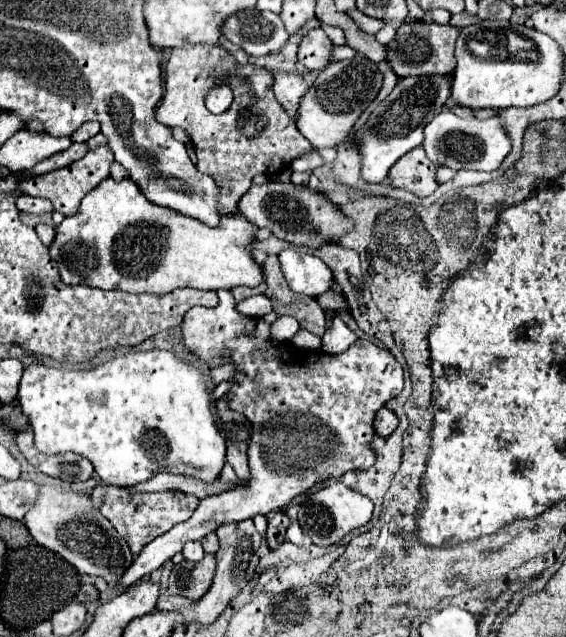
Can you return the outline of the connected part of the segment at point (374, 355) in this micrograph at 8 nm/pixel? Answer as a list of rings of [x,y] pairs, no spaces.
[[[218,290],[218,296],[220,304],[216,308],[190,308],[186,312],[182,322],[184,346],[190,352],[198,354],[208,366],[220,366],[226,362],[236,364],[234,386],[228,392],[228,404],[232,410],[242,412],[250,420],[254,430],[254,438],[248,446],[250,482],[246,488],[228,490],[200,500],[192,518],[158,536],[140,550],[140,554],[136,556],[136,560],[132,560],[132,564],[128,566],[124,576],[120,576],[116,586],[128,588],[136,584],[142,576],[148,576],[150,572],[160,568],[176,552],[182,552],[182,546],[188,540],[200,540],[224,522],[240,522],[246,518],[254,518],[256,514],[270,516],[270,512],[280,512],[294,496],[306,492],[316,482],[340,478],[348,470],[370,468],[374,464],[374,452],[370,448],[370,438],[374,434],[374,416],[390,398],[398,396],[404,388],[402,366],[386,348],[380,348],[368,340],[356,340],[346,352],[330,356],[296,350],[286,342],[270,342],[270,324],[266,324],[262,318],[240,316],[236,312],[236,300],[228,290]]]

